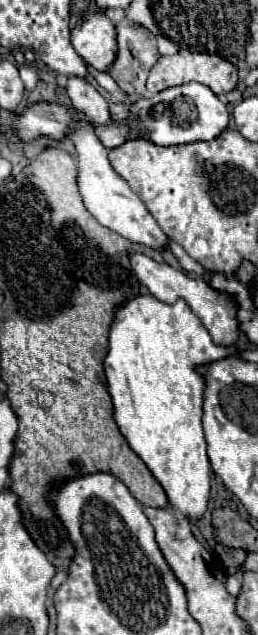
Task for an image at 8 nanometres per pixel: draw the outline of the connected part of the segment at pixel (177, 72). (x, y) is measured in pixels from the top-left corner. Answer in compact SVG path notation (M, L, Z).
M180 50L174 56L160 56L160 60L152 66L146 88L150 94L156 94L164 88L170 86L180 86L186 82L200 82L204 86L208 86L216 96L232 92L236 88L238 82L238 68L234 64L230 64L228 60L216 56L216 54L192 54L188 50Z

